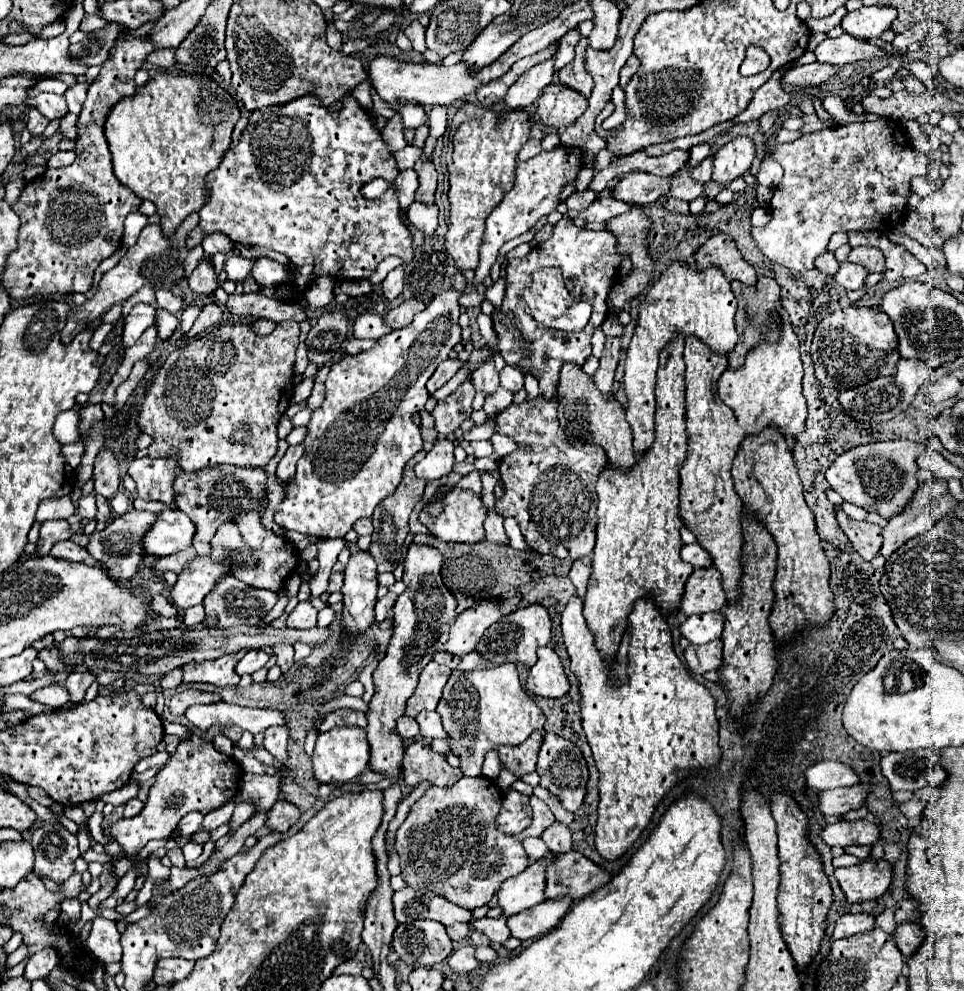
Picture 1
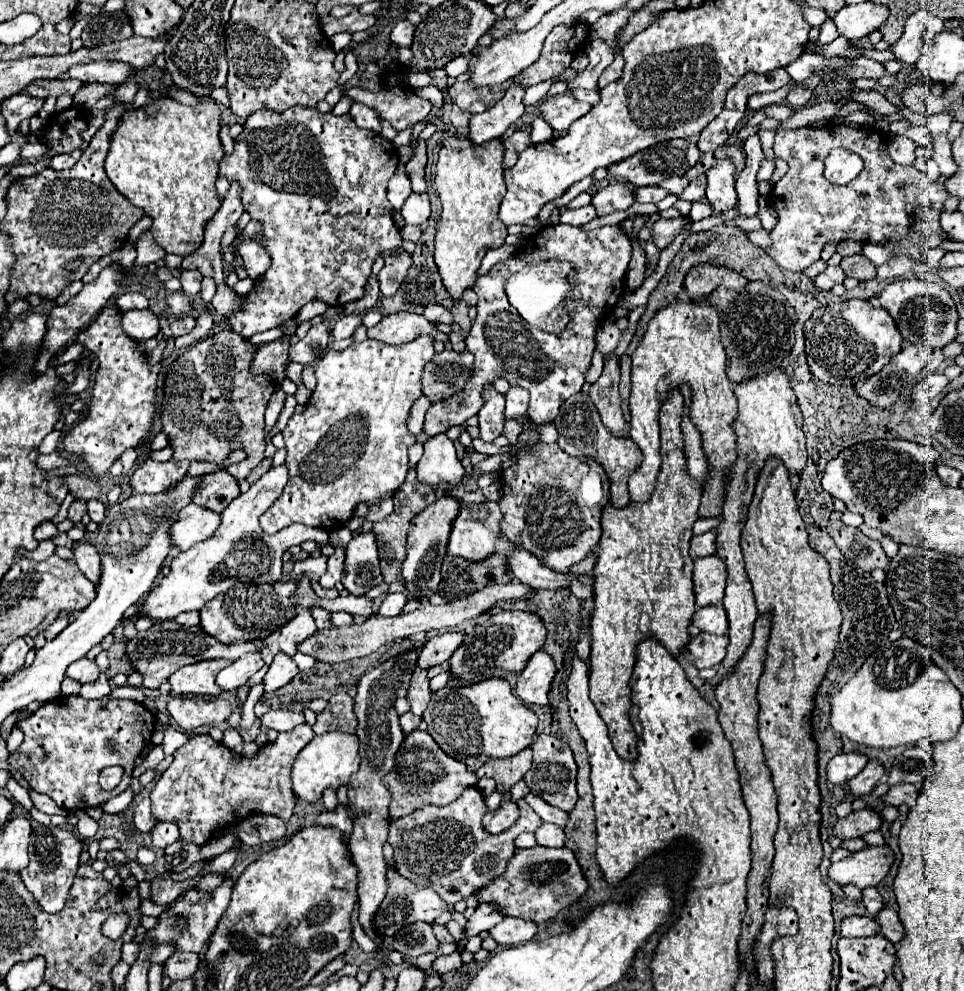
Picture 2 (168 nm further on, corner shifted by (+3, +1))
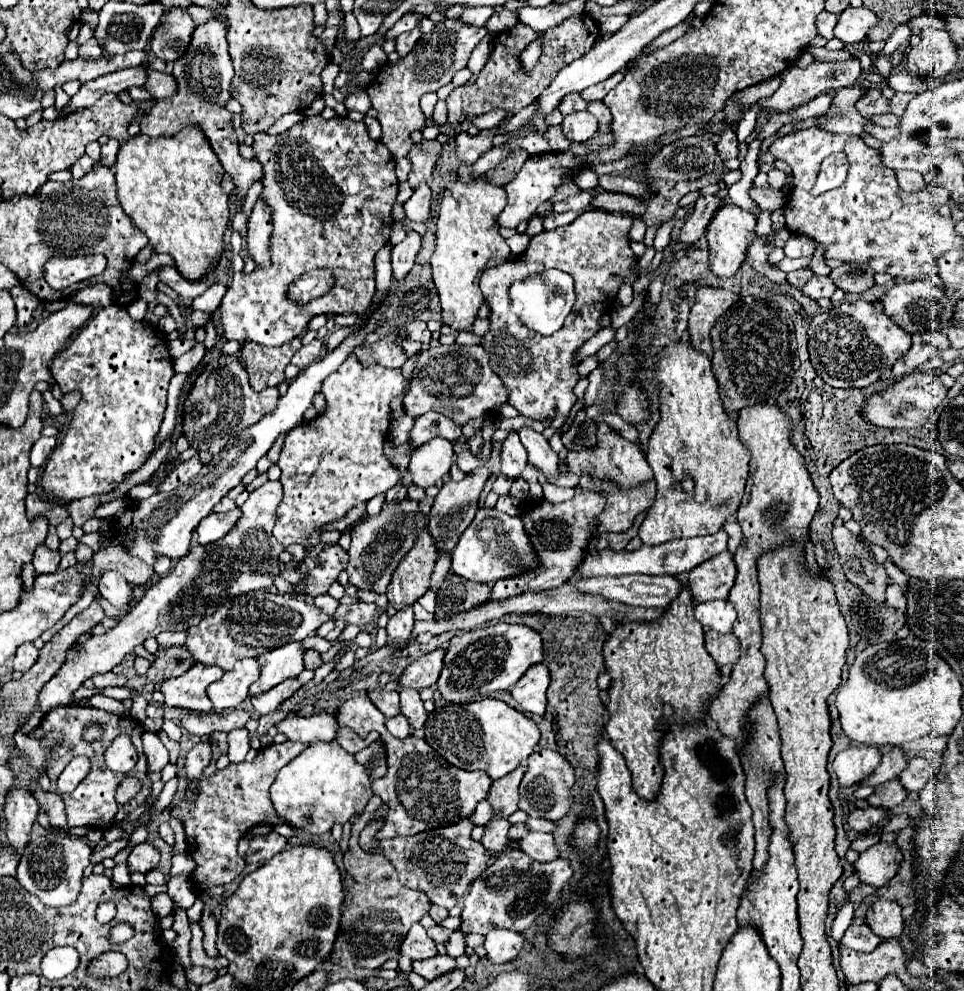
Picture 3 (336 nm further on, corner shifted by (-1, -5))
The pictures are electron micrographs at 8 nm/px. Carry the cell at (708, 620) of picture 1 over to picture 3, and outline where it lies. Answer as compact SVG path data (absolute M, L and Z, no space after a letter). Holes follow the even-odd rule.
M712 600L696 604L694 616L706 630L712 628L720 634L730 634L736 620L736 610L728 600Z

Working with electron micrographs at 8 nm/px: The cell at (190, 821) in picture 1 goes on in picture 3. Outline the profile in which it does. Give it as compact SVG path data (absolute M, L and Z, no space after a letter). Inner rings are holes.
M140 842L132 848L130 856L128 856L128 868L130 872L138 870L142 874L150 872L152 868L156 868L160 862L160 850L156 846L152 846L150 842Z

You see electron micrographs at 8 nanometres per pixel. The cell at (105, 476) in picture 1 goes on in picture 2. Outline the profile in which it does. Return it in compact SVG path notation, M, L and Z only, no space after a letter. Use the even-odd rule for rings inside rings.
M66 476L64 480L64 486L68 488L68 494L72 494L76 500L90 500L90 498L100 498L100 484L96 480L90 480L90 478L72 478Z

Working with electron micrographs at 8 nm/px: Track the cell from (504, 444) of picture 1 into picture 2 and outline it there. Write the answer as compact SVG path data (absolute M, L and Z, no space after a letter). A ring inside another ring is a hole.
M553 424L544 425L536 429L540 434L540 439L548 444L556 443L558 439L558 432Z

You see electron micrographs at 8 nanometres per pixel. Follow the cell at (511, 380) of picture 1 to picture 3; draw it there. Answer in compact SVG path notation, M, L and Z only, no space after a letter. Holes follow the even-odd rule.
M522 426L518 430L518 436L520 436L520 442L524 444L524 448L528 452L528 460L536 468L540 468L546 476L558 476L558 472L556 472L558 454L548 446L548 440L540 432L536 432L528 426Z

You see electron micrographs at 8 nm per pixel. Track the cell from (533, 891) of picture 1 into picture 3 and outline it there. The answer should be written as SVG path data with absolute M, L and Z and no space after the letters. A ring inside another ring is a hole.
M456 930L452 932L450 940L446 942L446 952L452 956L452 958L458 958L464 954L464 948L466 948L466 934L462 930Z

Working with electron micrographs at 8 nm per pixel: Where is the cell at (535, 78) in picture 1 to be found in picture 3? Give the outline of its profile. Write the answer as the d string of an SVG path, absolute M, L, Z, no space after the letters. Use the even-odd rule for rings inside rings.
M480 130L476 136L470 136L468 132L460 132L454 140L458 158L464 160L466 164L474 164L484 152L490 150L490 132L494 134L494 130Z

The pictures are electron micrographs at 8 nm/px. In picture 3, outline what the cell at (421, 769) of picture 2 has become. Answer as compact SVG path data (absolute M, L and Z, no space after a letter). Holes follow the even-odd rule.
M384 732L384 744L388 750L388 772L384 778L372 782L372 790L388 804L390 810L384 818L384 826L376 832L372 842L394 836L410 836L462 820L474 812L476 804L486 798L492 786L492 780L482 770L468 772L444 762L444 758L440 758L440 754L436 754L424 738L408 736L398 740Z

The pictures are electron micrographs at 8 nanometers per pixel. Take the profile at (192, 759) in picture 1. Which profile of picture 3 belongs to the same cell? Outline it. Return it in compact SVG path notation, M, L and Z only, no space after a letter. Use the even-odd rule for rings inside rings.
M286 740L284 744L270 744L264 750L258 752L258 756L252 762L240 762L240 764L228 764L224 770L216 770L214 774L206 776L204 768L210 764L212 758L212 746L208 742L196 744L188 756L186 756L186 776L188 782L196 782L198 794L192 802L186 800L186 796L180 800L178 806L170 806L172 818L178 818L186 832L188 852L192 854L196 862L194 882L200 890L208 890L212 886L228 884L232 882L242 870L244 870L244 858L238 856L236 846L246 832L256 824L268 824L272 828L284 824L284 818L280 818L270 802L270 786L276 780L276 774L292 762L304 746L300 742Z

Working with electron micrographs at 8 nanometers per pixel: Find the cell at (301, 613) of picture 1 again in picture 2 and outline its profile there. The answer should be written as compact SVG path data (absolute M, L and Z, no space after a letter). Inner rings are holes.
M300 610L296 618L290 620L284 628L274 632L264 640L264 646L260 648L262 660L268 666L278 652L284 652L286 656L294 656L298 652L298 644L310 638L316 632L316 622L310 614L310 610Z

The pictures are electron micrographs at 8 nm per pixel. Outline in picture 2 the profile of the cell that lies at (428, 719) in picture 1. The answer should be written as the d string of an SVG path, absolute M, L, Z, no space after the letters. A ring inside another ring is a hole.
M406 712L406 714L402 714L402 716L400 716L400 728L404 730L404 734L408 734L408 732L416 730L420 722L422 722L422 718L412 716L412 712Z

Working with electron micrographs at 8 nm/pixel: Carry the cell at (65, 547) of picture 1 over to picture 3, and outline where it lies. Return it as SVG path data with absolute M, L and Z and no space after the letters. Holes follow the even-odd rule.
M112 570L100 574L100 578L98 578L98 590L100 590L100 594L102 594L106 600L110 600L116 608L126 606L126 604L130 602L130 598L132 598L132 588L130 588L130 584L124 580L122 574L112 572Z

